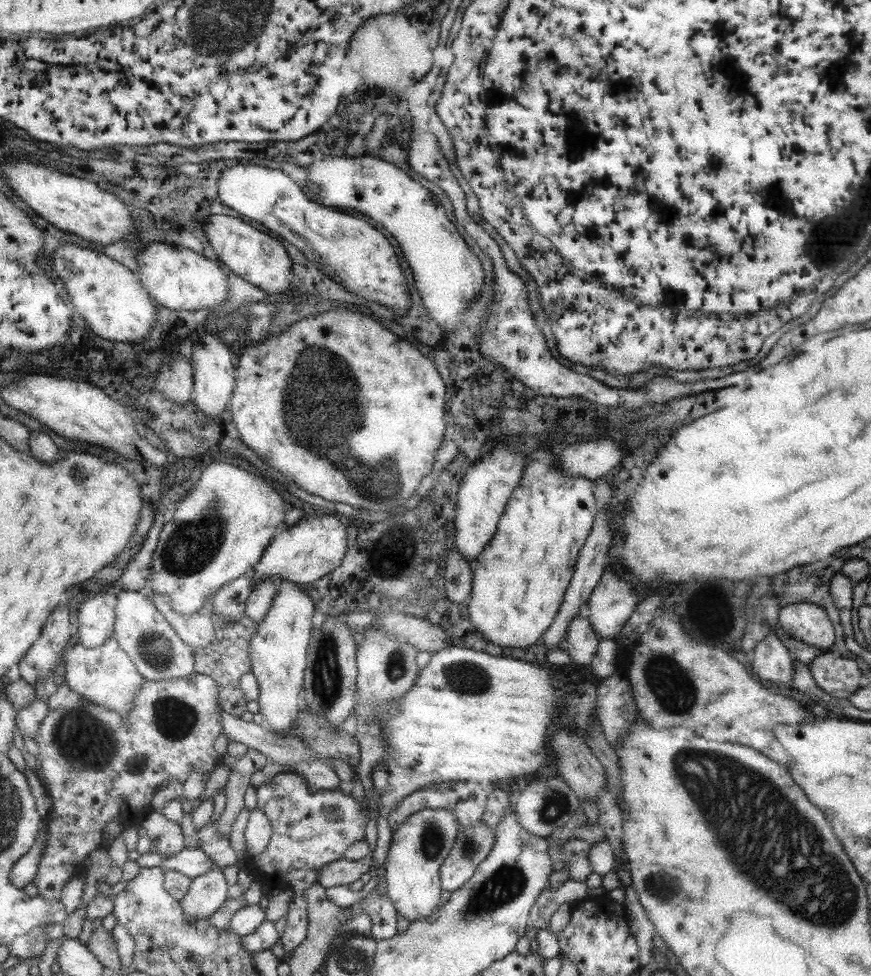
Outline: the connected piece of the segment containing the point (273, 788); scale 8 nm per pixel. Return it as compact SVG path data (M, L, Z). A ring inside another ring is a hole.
M279 773L271 782L261 784L257 790L257 806L260 808L271 821L274 833L271 840L271 845L267 847L267 851L263 855L249 856L247 849L247 841L245 841L244 832L236 833L231 830L228 836L229 846L238 852L240 855L247 855L247 861L255 866L255 876L263 878L267 882L281 882L287 888L294 890L295 901L291 904L288 916L286 917L286 927L280 941L285 946L286 956L289 958L298 950L308 937L310 927L310 909L306 892L314 884L319 883L319 879L323 867L327 864L342 860L346 856L347 847L351 844L361 841L364 838L365 824L367 824L367 805L363 799L362 804L351 798L348 792L342 786L341 789L335 790L317 790L314 794L309 790L307 780L297 773Z

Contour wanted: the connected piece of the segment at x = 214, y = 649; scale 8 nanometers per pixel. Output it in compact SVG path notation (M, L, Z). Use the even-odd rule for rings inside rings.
M213 591L201 608L201 612L209 615L214 620L216 639L208 647L194 651L194 669L195 673L214 677L220 690L219 705L222 706L224 712L240 717L244 712L248 712L248 700L242 689L242 676L252 671L253 657L250 656L250 644L260 622L247 615L237 622L222 619L219 613L214 612L214 596L216 593Z

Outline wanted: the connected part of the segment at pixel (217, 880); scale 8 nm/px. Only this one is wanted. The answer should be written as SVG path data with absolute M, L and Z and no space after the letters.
M216 865L211 869L211 872L195 878L187 896L181 900L186 921L195 924L198 920L212 917L229 899L229 884L227 884L227 881L225 874L223 874L223 868Z

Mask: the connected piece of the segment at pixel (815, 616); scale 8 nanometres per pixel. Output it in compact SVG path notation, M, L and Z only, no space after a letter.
M810 601L783 606L778 626L793 640L827 650L834 643L834 630L826 612Z

